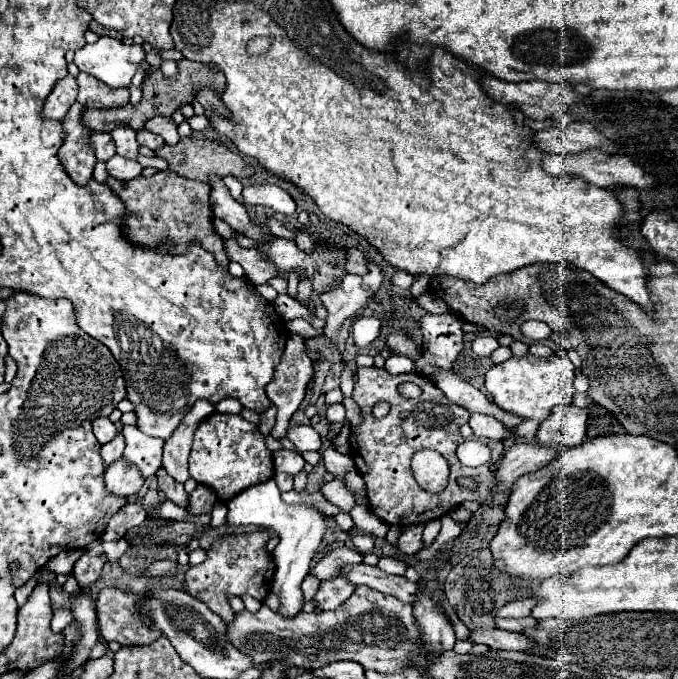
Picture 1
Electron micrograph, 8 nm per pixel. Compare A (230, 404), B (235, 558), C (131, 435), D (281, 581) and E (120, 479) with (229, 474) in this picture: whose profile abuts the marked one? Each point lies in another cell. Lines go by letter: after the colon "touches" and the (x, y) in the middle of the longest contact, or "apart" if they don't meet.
A: touches (227, 413)
B: apart
C: apart
D: touches (247, 487)
E: apart

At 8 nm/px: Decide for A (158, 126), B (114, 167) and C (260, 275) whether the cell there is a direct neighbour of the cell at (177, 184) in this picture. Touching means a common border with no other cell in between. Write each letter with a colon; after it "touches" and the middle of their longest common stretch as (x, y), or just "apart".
A: apart
B: touches (123, 179)
C: touches (226, 251)

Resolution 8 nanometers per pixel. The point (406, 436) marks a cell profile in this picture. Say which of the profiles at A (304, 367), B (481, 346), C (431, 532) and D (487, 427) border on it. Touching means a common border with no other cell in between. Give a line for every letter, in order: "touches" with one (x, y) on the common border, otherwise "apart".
A: apart
B: apart
C: touches (432, 519)
D: touches (490, 439)

